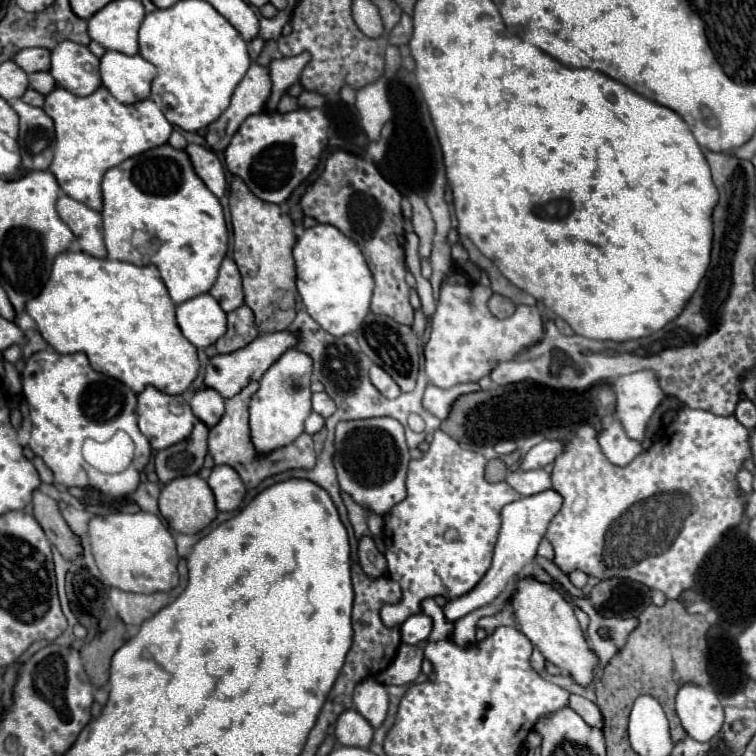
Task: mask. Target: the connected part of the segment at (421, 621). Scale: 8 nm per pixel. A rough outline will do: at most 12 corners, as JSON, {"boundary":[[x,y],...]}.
{"boundary":[[421,614],[401,624],[405,644],[419,644],[429,638],[433,620]]}

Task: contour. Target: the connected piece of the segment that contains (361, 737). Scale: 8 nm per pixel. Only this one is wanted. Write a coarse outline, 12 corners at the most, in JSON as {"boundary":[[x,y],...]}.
{"boundary":[[357,710],[337,720],[343,746],[369,748],[373,728]]}

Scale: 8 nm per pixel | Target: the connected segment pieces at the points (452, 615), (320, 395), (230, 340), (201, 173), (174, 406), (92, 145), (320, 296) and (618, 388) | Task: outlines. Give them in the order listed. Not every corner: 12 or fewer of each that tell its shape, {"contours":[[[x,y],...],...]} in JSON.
{"contours":[[[553,488],[501,510],[493,566],[447,602],[447,620],[491,604],[535,560],[561,510]],[[325,394],[311,396],[313,410],[323,418],[335,412],[335,402]],[[239,306],[227,314],[227,332],[215,342],[221,354],[247,346],[259,332],[253,312]],[[187,144],[195,174],[217,198],[227,188],[217,154],[199,144]],[[147,386],[139,430],[151,448],[185,440],[195,424],[183,396]],[[105,86],[45,96],[55,122],[49,172],[101,210],[103,174],[167,144],[173,126],[147,98]],[[331,224],[293,246],[297,290],[333,336],[359,328],[375,278]],[[651,370],[613,382],[615,418],[643,442],[663,392]]]}

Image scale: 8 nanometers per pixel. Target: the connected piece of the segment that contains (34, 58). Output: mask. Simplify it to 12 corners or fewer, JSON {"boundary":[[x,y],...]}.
{"boundary":[[23,48],[13,62],[27,74],[49,70],[47,48]]}

